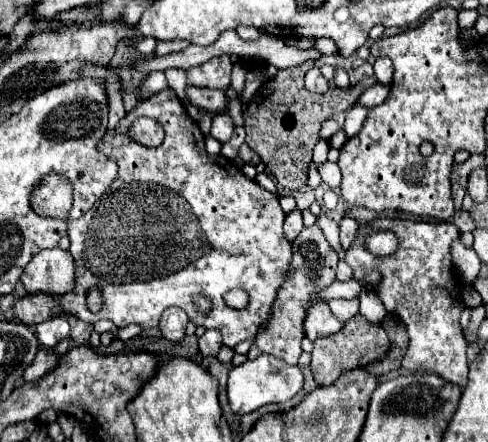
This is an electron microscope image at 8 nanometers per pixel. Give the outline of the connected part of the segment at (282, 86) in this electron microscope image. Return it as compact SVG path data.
M298 67L282 69L276 77L264 83L254 101L244 109L246 143L252 151L262 157L268 171L288 191L304 191L308 187L308 167L312 161L312 149L320 141L320 129L326 119L348 111L356 99L377 80L374 76L364 77L350 89L334 89L324 95L310 93L304 85L298 85Z

